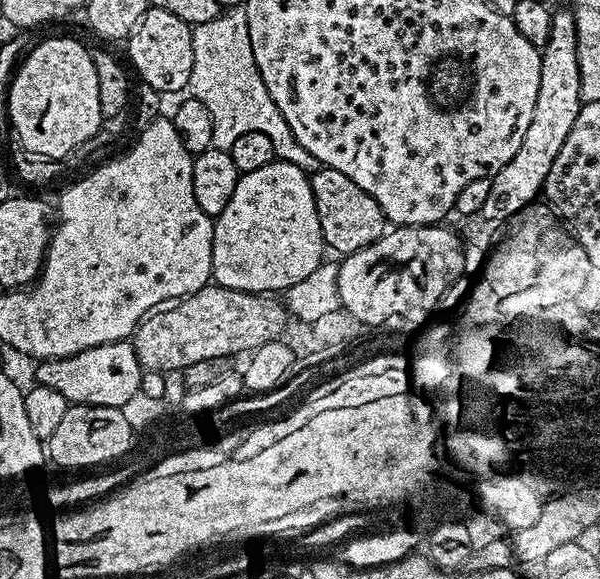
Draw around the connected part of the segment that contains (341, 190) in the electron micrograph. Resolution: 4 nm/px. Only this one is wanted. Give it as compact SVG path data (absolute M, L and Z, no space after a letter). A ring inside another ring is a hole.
M322 167L310 175L310 188L314 194L316 217L320 221L322 242L327 248L339 251L345 257L372 245L388 230L388 220L376 201L356 181L348 181L344 173L331 167Z

